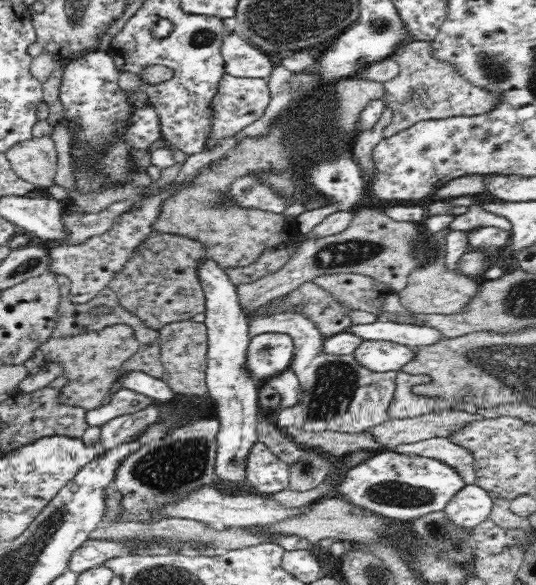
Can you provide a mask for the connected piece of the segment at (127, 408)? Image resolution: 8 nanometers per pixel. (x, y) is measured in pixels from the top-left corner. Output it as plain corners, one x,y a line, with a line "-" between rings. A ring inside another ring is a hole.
118,388
108,404
86,411
85,421
87,421
87,425
89,426
102,427
105,423
137,412
138,410
143,410
143,408
155,402
156,400
153,398
141,393
130,389

